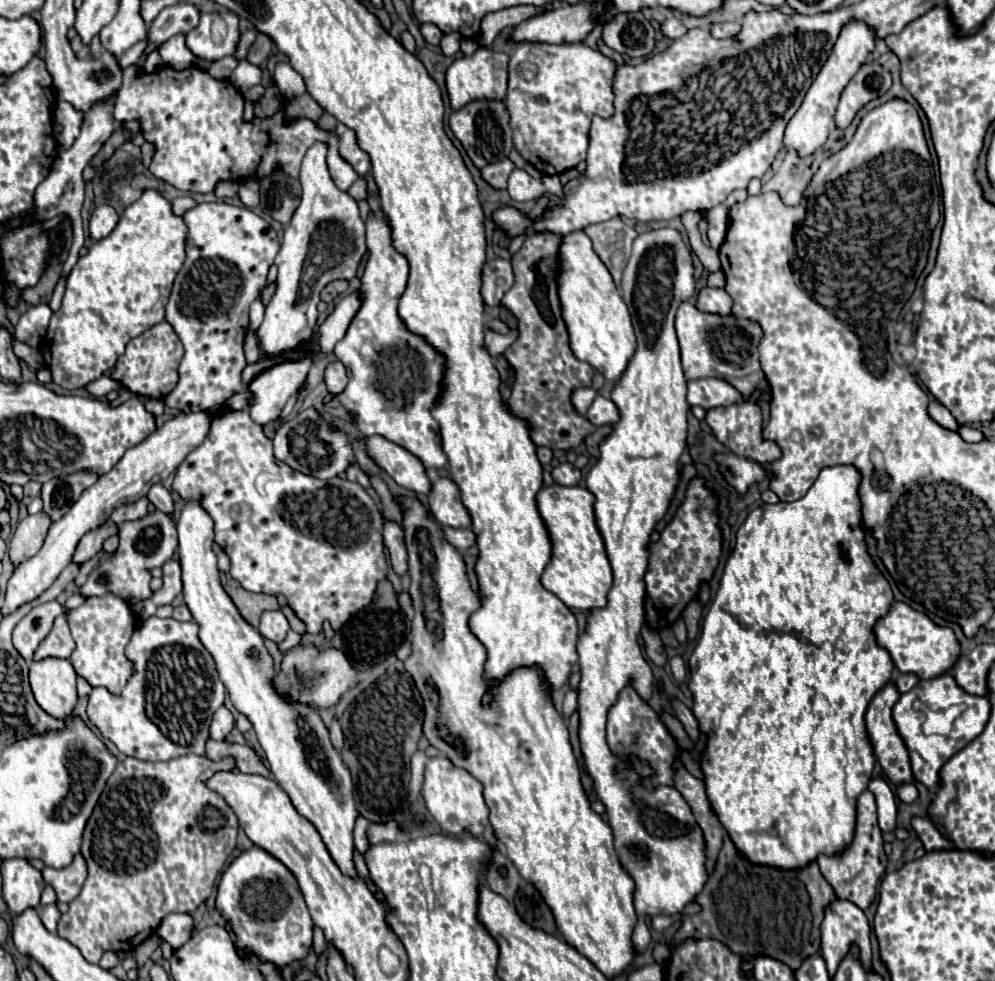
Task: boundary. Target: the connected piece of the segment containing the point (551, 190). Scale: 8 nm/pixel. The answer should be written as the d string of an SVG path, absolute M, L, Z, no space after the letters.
M515 168L509 176L507 192L515 202L531 202L543 194L561 196L561 182L559 176L543 174L541 178L533 178L525 170Z

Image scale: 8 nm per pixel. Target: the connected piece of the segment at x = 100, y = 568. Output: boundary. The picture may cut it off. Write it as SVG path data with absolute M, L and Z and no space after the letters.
M155 510L141 520L123 522L119 526L117 550L109 558L101 560L91 570L91 574L87 576L87 582L81 586L81 594L85 598L115 594L127 602L145 600L151 596L151 588L149 588L151 570L157 566L163 566L167 560L171 560L175 548L177 548L177 530L175 530L173 518L169 514Z

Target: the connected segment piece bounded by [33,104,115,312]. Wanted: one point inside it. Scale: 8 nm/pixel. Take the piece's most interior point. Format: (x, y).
(61, 192)

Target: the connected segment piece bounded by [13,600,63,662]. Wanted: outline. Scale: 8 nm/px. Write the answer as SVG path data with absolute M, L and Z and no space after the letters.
M53 600L53 602L45 602L37 608L33 608L13 630L13 646L17 648L17 652L31 662L33 654L37 650L37 646L41 644L41 640L49 634L55 616L59 616L63 612L63 606Z

